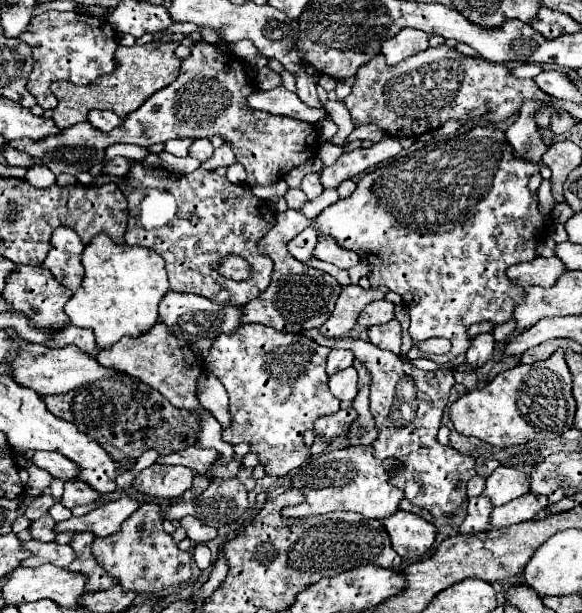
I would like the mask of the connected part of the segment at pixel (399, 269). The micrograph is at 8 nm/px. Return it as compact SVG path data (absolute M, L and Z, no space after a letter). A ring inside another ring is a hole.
M477 125L463 135L427 145L387 167L365 173L347 199L339 199L315 217L313 229L333 237L343 249L355 251L359 261L369 267L367 279L373 287L387 285L403 297L411 317L409 333L415 343L407 357L425 357L439 365L447 365L469 349L469 327L473 323L489 321L495 327L503 325L525 299L523 287L513 285L505 271L515 263L535 259L537 245L553 231L553 217L541 213L539 197L527 187L529 177L539 171L539 164L513 157L501 129ZM429 337L449 339L453 345L451 351L447 355L423 353L417 345Z

